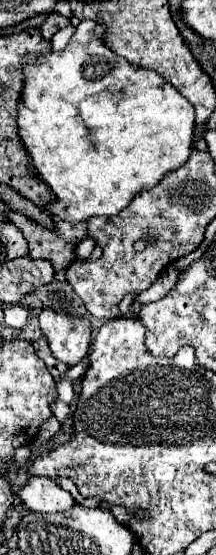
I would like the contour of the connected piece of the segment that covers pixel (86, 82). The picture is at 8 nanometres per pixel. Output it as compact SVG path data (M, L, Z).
M82 21L76 27L70 43L60 53L50 53L44 57L26 55L22 59L24 83L22 83L22 93L20 93L20 101L16 107L16 111L18 111L18 115L16 115L18 141L30 157L30 165L32 165L34 175L38 175L38 179L42 183L46 183L54 195L54 201L46 205L48 207L46 211L52 217L58 217L58 219L70 221L70 223L88 221L94 215L114 217L132 201L132 197L140 189L150 189L150 187L158 185L158 181L164 177L164 173L184 165L184 161L188 159L188 155L192 151L192 133L194 133L194 109L192 109L192 105L172 85L168 85L162 77L156 77L156 73L144 73L142 69L132 69L132 65L128 65L128 61L120 61L120 57L116 57L116 53L104 49L104 45L100 45L100 29L104 29L104 25L96 25L94 21Z

